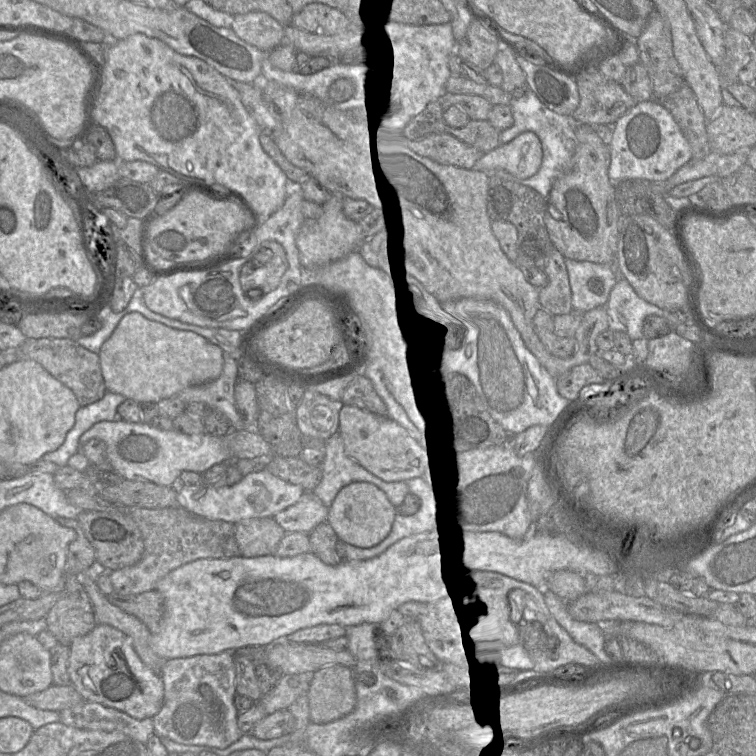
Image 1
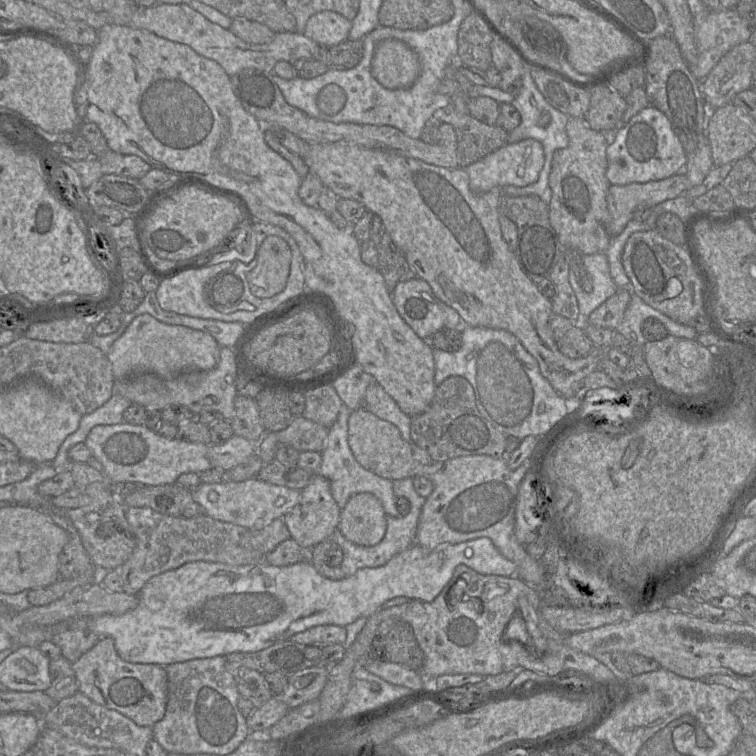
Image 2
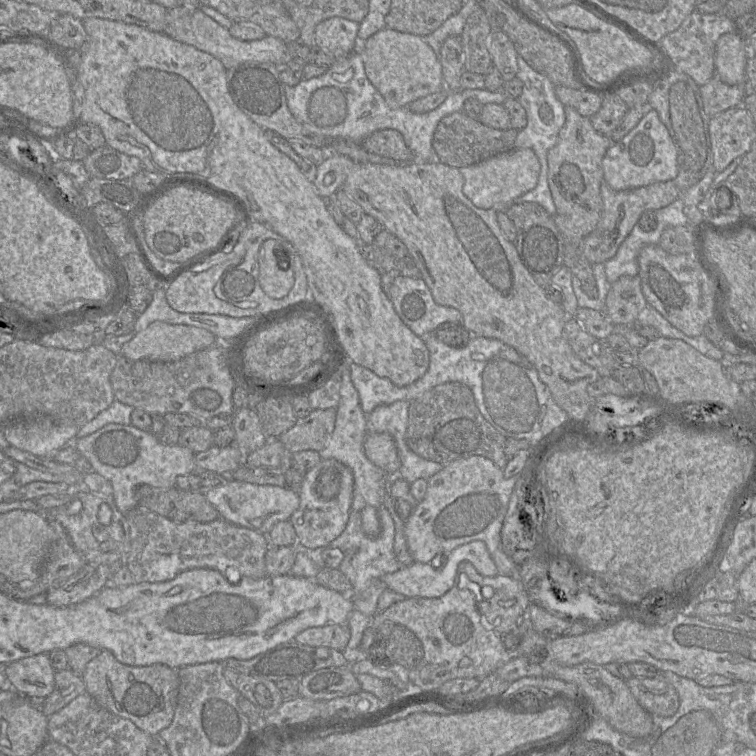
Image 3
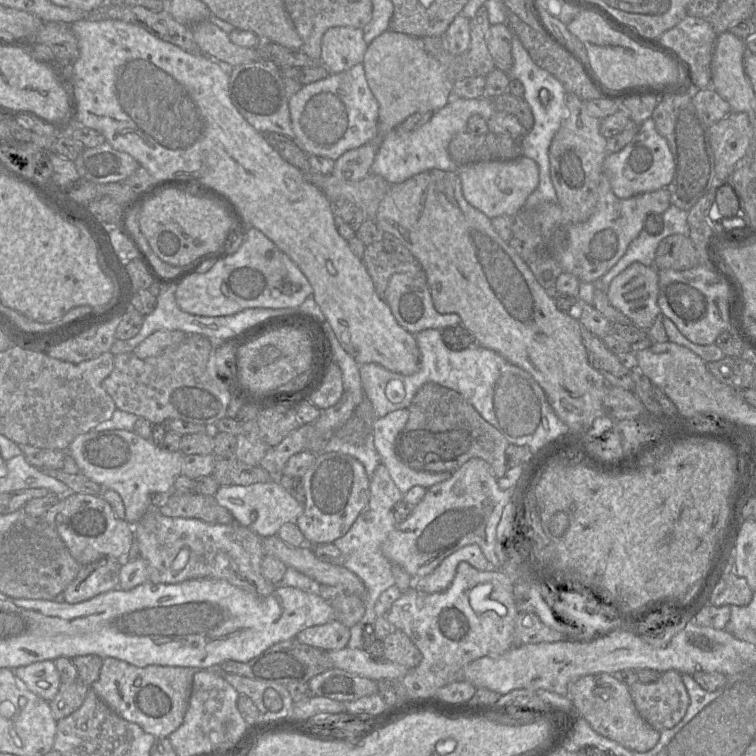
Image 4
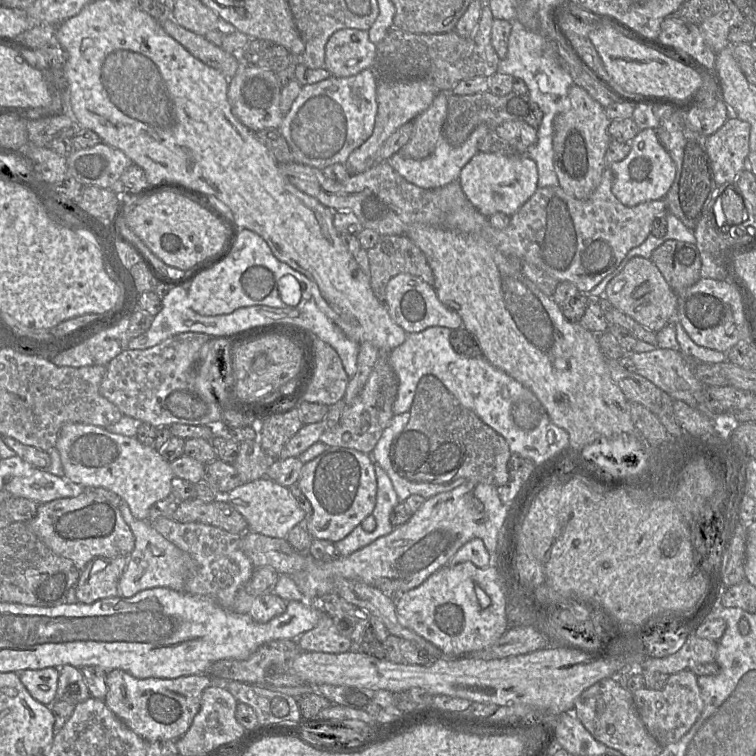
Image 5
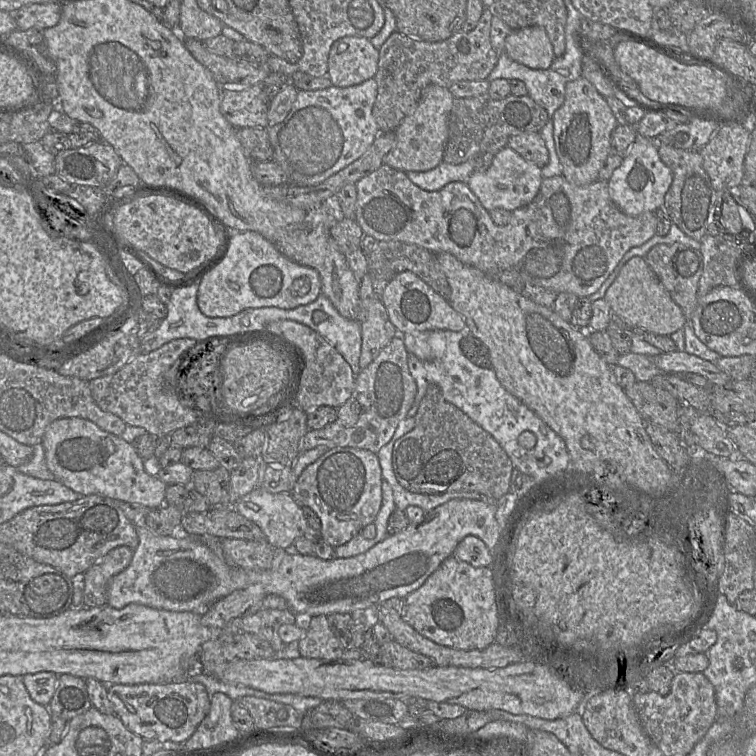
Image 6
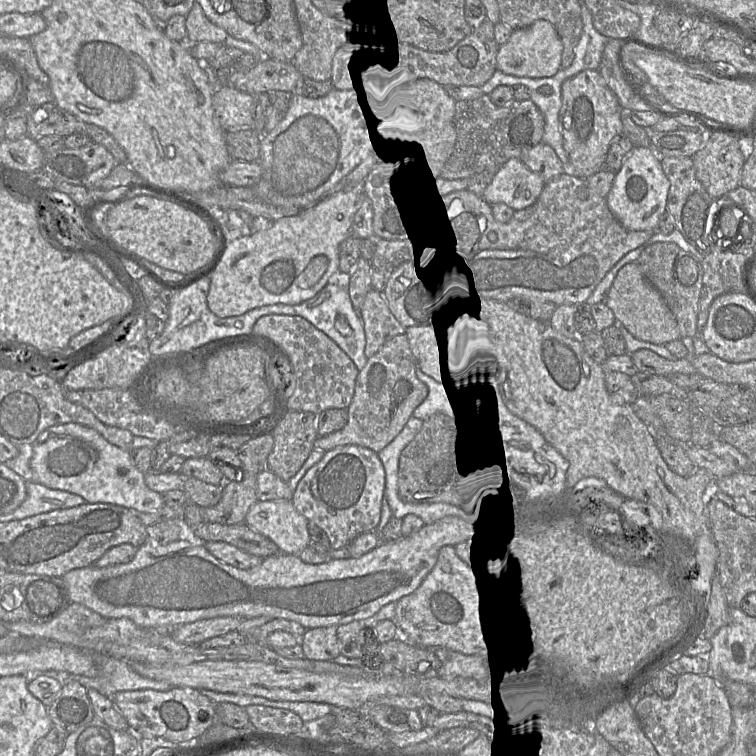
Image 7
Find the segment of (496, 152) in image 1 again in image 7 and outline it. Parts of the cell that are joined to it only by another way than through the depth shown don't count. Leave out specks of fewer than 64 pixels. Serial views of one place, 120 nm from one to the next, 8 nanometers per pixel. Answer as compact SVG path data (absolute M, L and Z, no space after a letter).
M511 158L496 171L482 196L491 205L504 203L514 211L521 210L537 200L545 183L546 181L539 174L531 171L520 158Z

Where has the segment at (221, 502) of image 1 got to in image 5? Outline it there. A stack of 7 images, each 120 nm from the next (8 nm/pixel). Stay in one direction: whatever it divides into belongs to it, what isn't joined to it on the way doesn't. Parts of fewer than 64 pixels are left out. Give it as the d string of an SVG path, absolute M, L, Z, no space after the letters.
M267 477L243 483L223 498L246 519L248 531L268 537L286 539L293 527L306 521L306 513L298 505L289 487L282 486Z

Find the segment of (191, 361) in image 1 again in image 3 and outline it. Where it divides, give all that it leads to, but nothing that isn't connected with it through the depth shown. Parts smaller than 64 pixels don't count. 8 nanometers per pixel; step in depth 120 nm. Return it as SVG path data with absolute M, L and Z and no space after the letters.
M154 321L125 343L120 351L120 355L130 360L174 362L197 351L212 347L215 344L217 344L215 335L203 328Z

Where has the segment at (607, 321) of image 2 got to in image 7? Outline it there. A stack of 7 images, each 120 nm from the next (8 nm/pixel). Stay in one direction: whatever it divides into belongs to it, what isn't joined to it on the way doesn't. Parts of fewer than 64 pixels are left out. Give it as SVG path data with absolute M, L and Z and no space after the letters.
M636 262L625 264L608 290L605 304L614 316L637 339L657 345L680 340L678 323L661 294L649 283Z

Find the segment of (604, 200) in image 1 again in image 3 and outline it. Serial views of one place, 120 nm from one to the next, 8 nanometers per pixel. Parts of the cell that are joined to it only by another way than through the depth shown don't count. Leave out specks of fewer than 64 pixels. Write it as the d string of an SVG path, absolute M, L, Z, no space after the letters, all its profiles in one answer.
M565 106L565 123L561 128L556 144L547 153L548 185L556 207L554 222L569 243L579 243L598 224L603 210L600 185L604 181L602 160L611 146L608 135L598 133L589 117L583 117L573 107Z

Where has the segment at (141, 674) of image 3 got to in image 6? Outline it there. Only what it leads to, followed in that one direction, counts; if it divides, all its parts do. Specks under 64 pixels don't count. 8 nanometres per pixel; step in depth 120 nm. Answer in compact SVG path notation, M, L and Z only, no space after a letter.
M179 679L169 684L107 686L114 714L120 718L126 728L143 740L184 744L210 710L210 695L207 689L194 679Z

